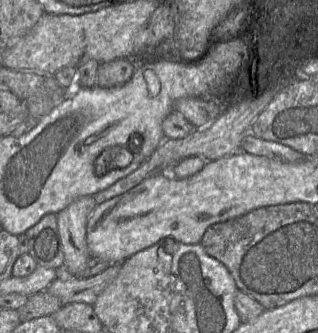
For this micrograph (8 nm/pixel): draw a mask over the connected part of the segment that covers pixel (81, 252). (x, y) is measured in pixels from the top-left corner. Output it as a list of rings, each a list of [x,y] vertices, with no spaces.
[[[92,196],[74,200],[57,213],[58,229],[64,252],[63,267],[71,274],[79,273],[92,257],[86,242],[87,221],[97,206]]]

